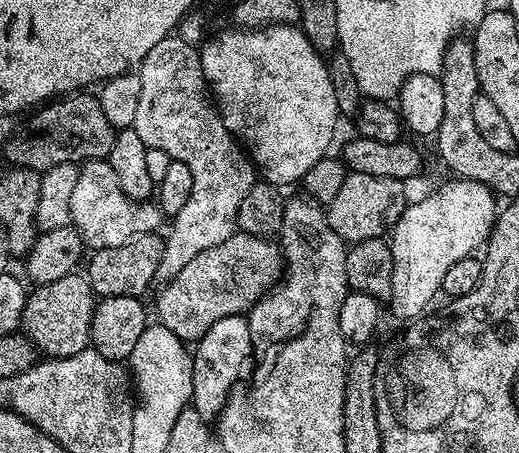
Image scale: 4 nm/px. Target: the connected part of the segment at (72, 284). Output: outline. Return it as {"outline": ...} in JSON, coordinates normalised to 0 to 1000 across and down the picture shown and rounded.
{"outline":[[[141,603],[112,620],[64,631],[39,702],[39,722],[79,786],[125,792],[171,773],[177,755],[177,702],[189,660],[160,605]]]}

